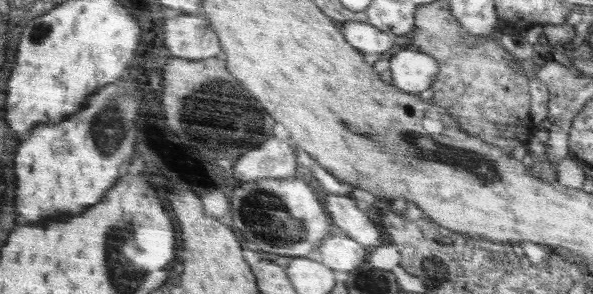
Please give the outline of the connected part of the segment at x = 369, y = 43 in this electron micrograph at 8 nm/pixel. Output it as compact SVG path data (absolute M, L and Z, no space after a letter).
M345 22L344 37L363 54L382 54L395 45L395 36L362 22Z

